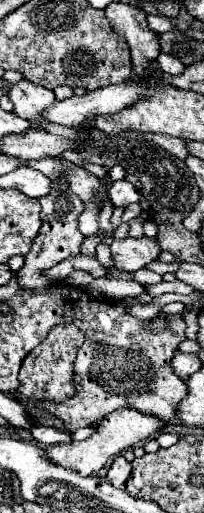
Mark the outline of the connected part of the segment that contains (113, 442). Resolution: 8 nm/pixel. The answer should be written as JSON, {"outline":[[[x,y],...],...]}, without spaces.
{"outline":[[[120,408],[120,410],[110,412],[108,416],[104,416],[104,420],[96,426],[96,430],[94,430],[94,434],[90,438],[86,438],[82,442],[70,442],[66,446],[58,446],[58,444],[48,446],[46,452],[48,452],[48,458],[54,464],[74,468],[82,476],[88,476],[88,474],[94,474],[94,472],[102,470],[112,456],[118,456],[118,454],[126,452],[128,448],[152,438],[164,426],[166,426],[166,422],[152,416],[152,414],[144,414],[144,412],[138,412],[134,408]]]}

